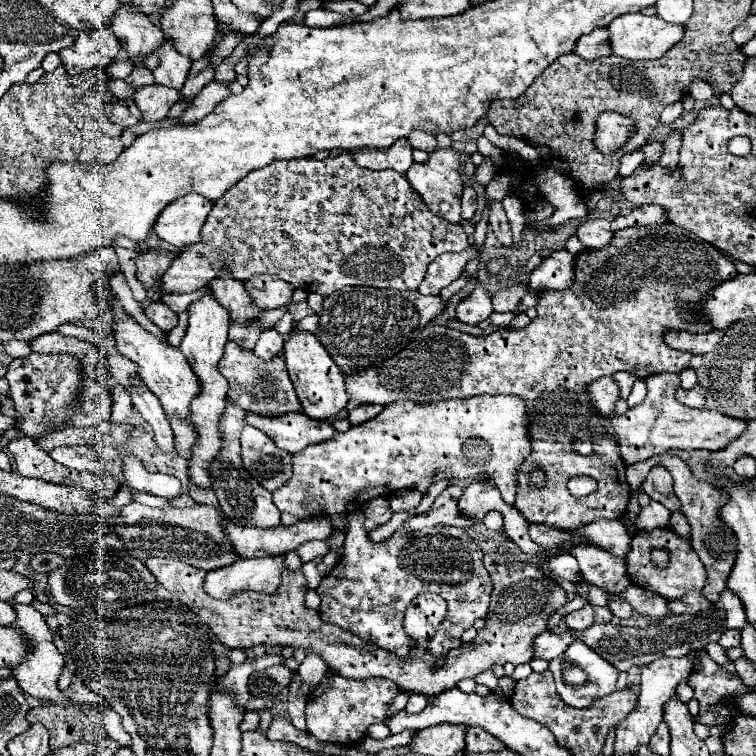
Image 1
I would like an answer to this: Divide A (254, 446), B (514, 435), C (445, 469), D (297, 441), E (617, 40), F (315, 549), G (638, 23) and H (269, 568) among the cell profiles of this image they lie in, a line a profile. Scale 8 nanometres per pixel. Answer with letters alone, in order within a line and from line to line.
A
B C
D
E G
F
H

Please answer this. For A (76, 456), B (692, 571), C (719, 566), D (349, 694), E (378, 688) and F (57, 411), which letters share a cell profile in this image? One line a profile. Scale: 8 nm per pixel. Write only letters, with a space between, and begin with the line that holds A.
A
B
C
D E
F

